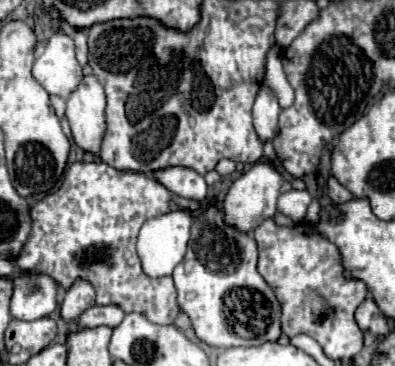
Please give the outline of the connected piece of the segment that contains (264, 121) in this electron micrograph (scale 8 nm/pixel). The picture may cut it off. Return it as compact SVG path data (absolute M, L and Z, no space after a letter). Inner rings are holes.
M266 84L260 88L256 96L252 114L254 114L254 124L262 142L272 140L272 136L276 136L276 120L280 114L280 106L278 106L276 94Z

